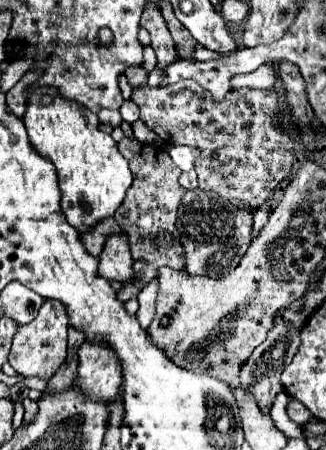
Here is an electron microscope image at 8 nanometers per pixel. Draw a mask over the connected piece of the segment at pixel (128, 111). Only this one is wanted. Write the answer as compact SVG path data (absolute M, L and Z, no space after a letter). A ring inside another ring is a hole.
M126 100L126 102L122 104L122 108L120 108L120 114L122 114L122 120L124 120L124 122L132 124L132 122L138 120L140 110L138 110L138 106L136 106L132 100Z

